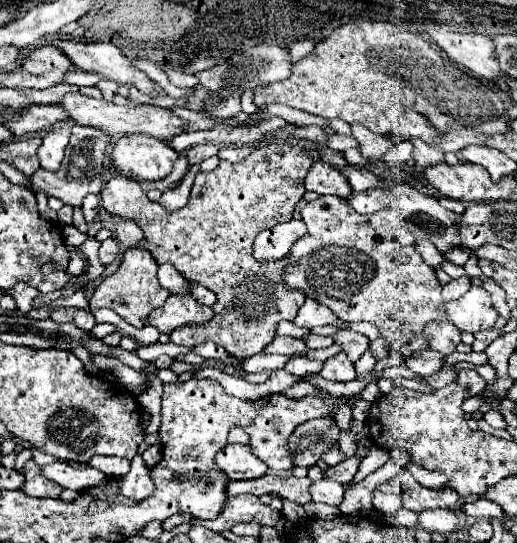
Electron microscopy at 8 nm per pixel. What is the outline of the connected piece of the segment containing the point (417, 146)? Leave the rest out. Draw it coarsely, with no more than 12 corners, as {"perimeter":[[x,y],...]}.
{"perimeter":[[414,142],[414,162],[422,168],[444,162],[444,152]]}

